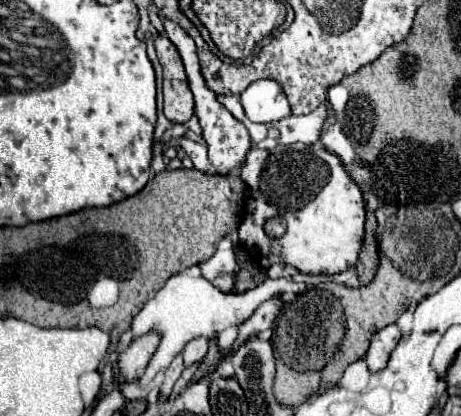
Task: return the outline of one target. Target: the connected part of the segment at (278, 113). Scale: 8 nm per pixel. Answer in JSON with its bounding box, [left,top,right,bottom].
[241,79,291,123]

